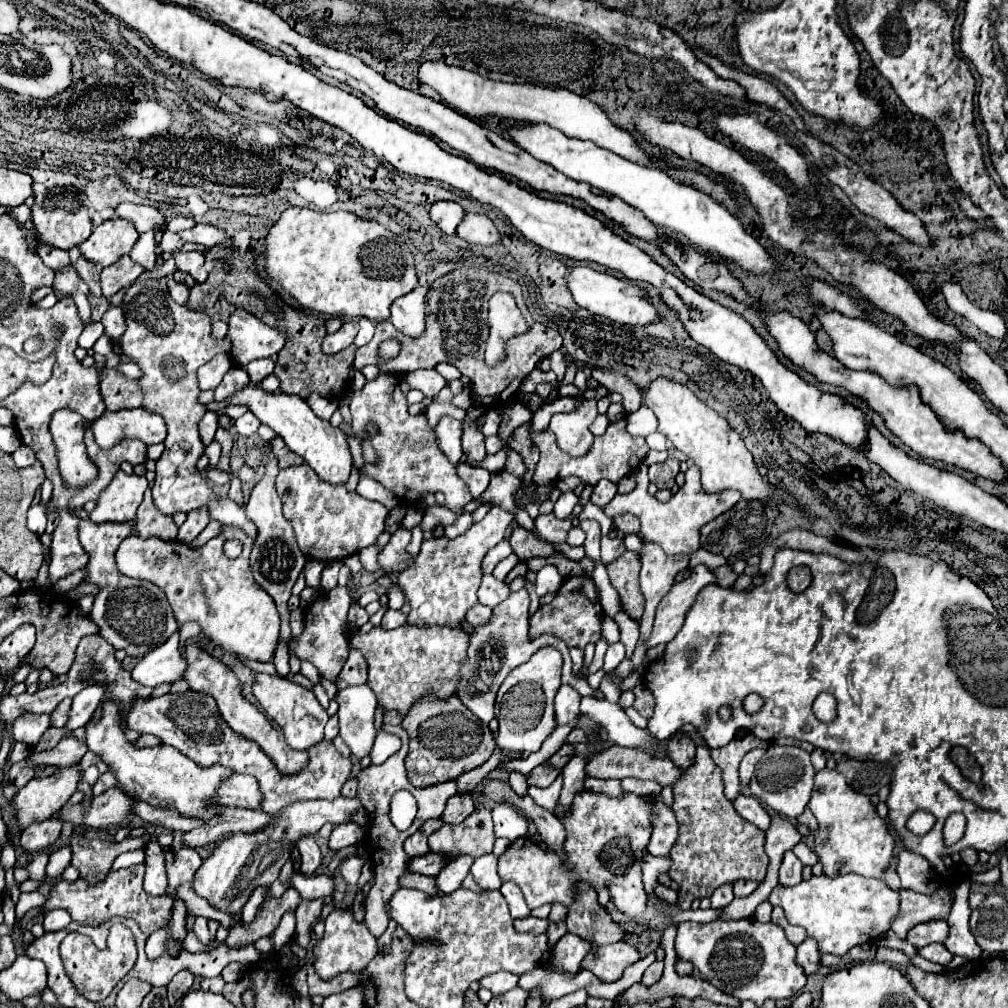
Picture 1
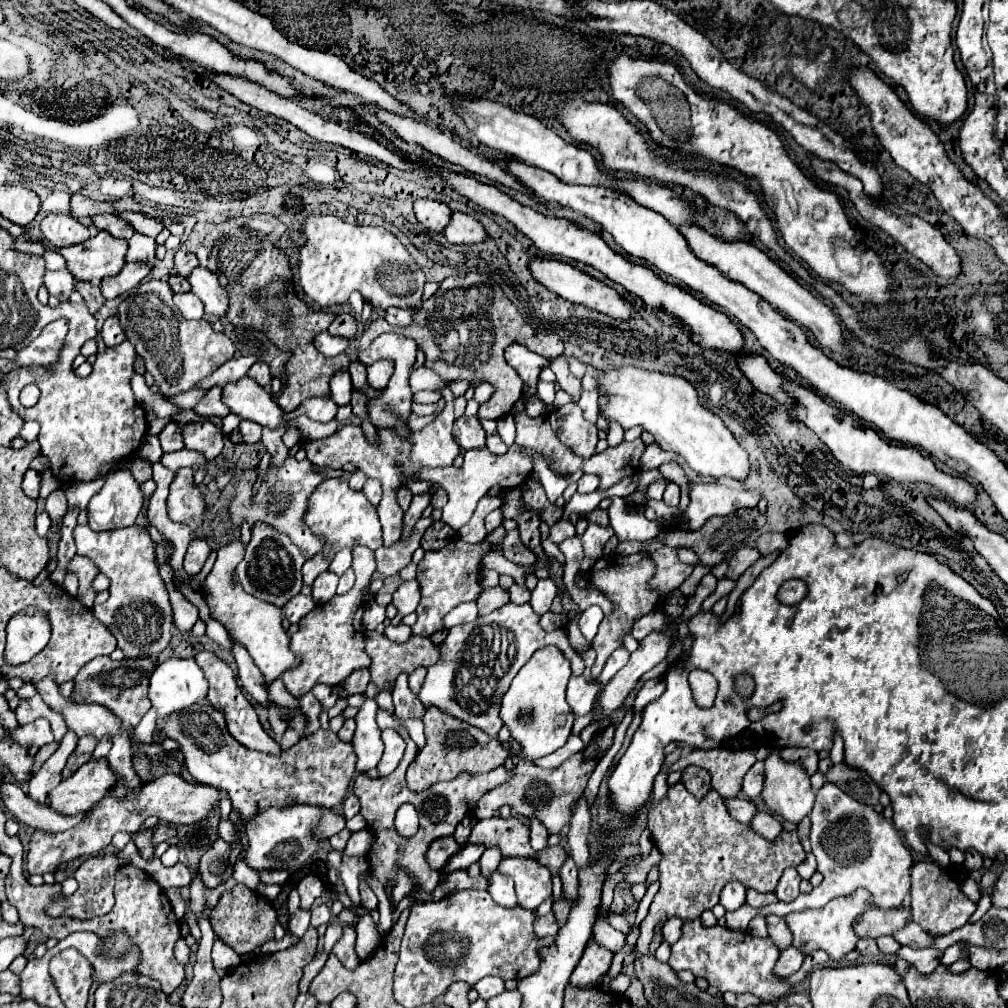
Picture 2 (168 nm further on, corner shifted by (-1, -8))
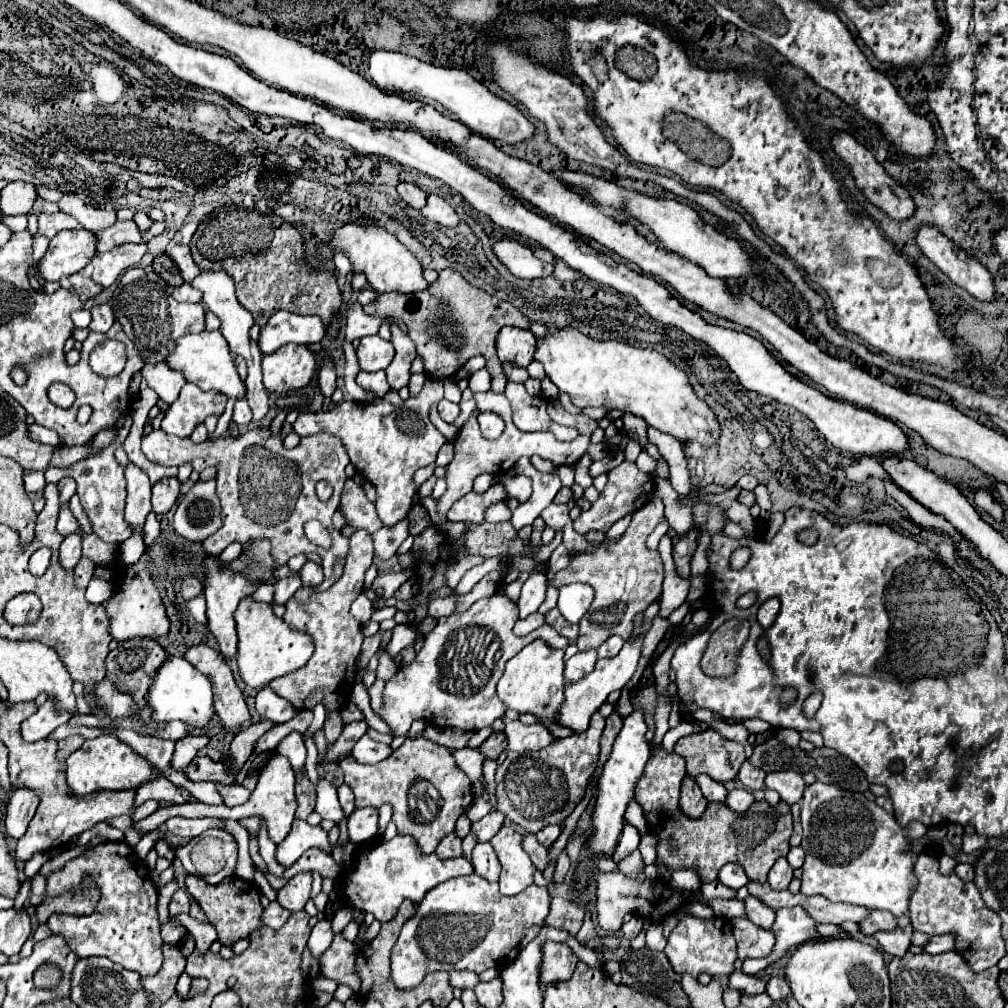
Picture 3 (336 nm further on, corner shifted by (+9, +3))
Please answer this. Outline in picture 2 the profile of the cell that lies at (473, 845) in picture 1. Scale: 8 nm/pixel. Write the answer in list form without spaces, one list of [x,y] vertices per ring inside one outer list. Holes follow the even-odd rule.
[[[488,818],[488,820],[480,820],[474,828],[472,828],[472,834],[470,834],[470,838],[468,838],[468,842],[464,844],[464,846],[468,846],[468,844],[482,844],[484,848],[500,848],[500,852],[502,852],[502,856],[528,856],[528,858],[534,858],[534,850],[530,848],[530,844],[528,844],[528,824],[524,824],[524,822],[520,822],[518,818],[510,818],[510,820],[502,820],[502,818]]]

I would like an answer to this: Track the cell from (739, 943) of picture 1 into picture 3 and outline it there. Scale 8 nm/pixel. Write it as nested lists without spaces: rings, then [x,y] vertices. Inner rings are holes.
[[[686,907],[676,911],[680,923],[668,937],[668,945],[664,949],[670,965],[678,975],[692,975],[694,979],[700,973],[708,973],[712,977],[716,975],[730,975],[734,971],[734,961],[738,959],[736,955],[736,941],[732,937],[732,925],[726,919],[720,917],[710,917],[710,919],[700,919],[692,917],[686,913]]]

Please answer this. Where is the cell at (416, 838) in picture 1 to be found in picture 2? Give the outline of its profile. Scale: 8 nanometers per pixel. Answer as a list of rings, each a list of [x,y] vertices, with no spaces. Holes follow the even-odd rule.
[[[448,836],[448,838],[436,838],[436,842],[432,842],[432,846],[428,846],[428,854],[426,854],[428,864],[434,870],[440,870],[448,862],[448,858],[452,854],[456,854],[458,850],[460,850],[460,846],[454,842],[452,836]]]

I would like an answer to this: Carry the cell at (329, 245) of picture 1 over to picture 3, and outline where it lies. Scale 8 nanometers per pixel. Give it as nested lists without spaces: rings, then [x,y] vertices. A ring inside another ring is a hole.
[[[346,223],[340,227],[332,241],[320,247],[320,261],[326,263],[336,251],[344,251],[352,263],[352,271],[362,271],[374,291],[396,291],[396,293],[418,293],[428,289],[428,281],[422,277],[420,261],[386,229],[380,227],[360,227],[356,223]]]

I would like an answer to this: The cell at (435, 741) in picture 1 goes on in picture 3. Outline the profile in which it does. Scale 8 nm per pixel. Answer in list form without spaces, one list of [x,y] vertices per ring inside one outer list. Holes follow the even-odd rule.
[[[492,733],[480,747],[480,753],[490,759],[498,759],[498,755],[508,747],[508,739],[504,733]]]

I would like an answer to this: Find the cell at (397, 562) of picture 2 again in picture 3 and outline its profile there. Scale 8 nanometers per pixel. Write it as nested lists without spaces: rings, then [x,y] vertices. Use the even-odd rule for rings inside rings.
[[[402,519],[398,525],[382,527],[374,533],[374,549],[380,559],[390,559],[396,555],[400,543],[408,537],[408,519]]]

